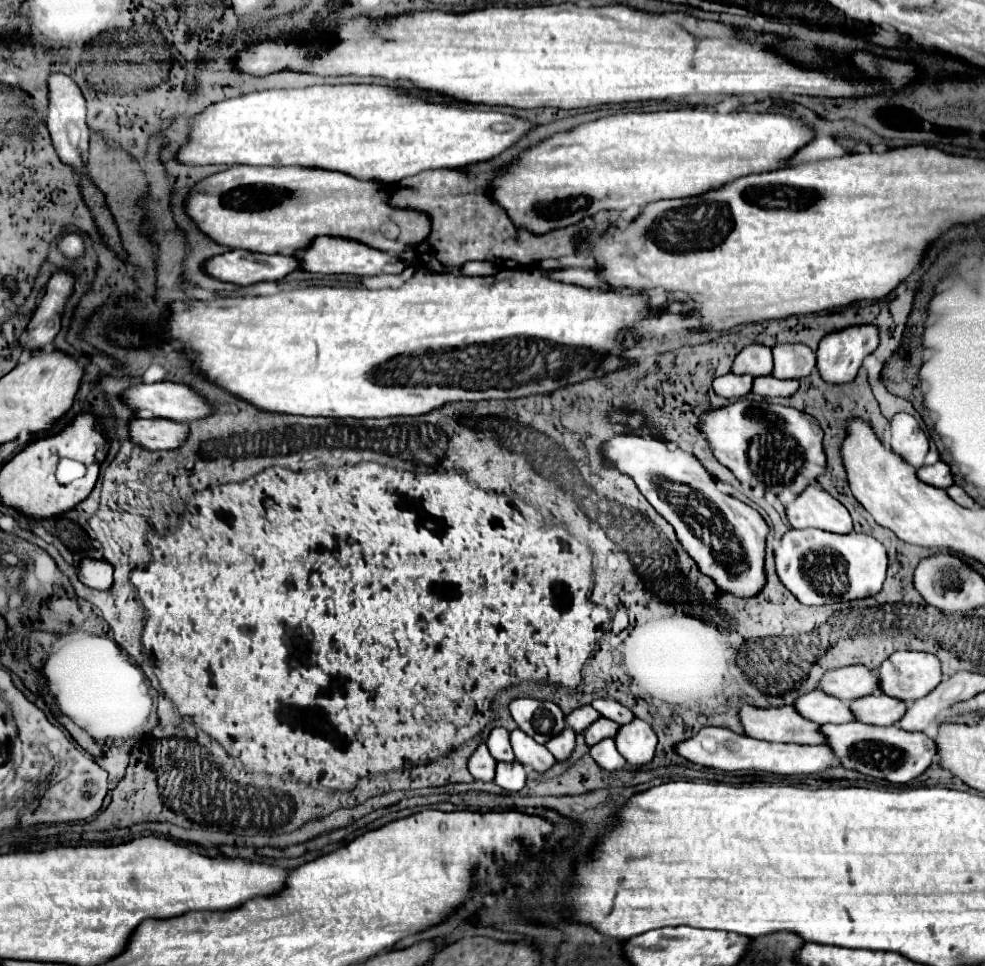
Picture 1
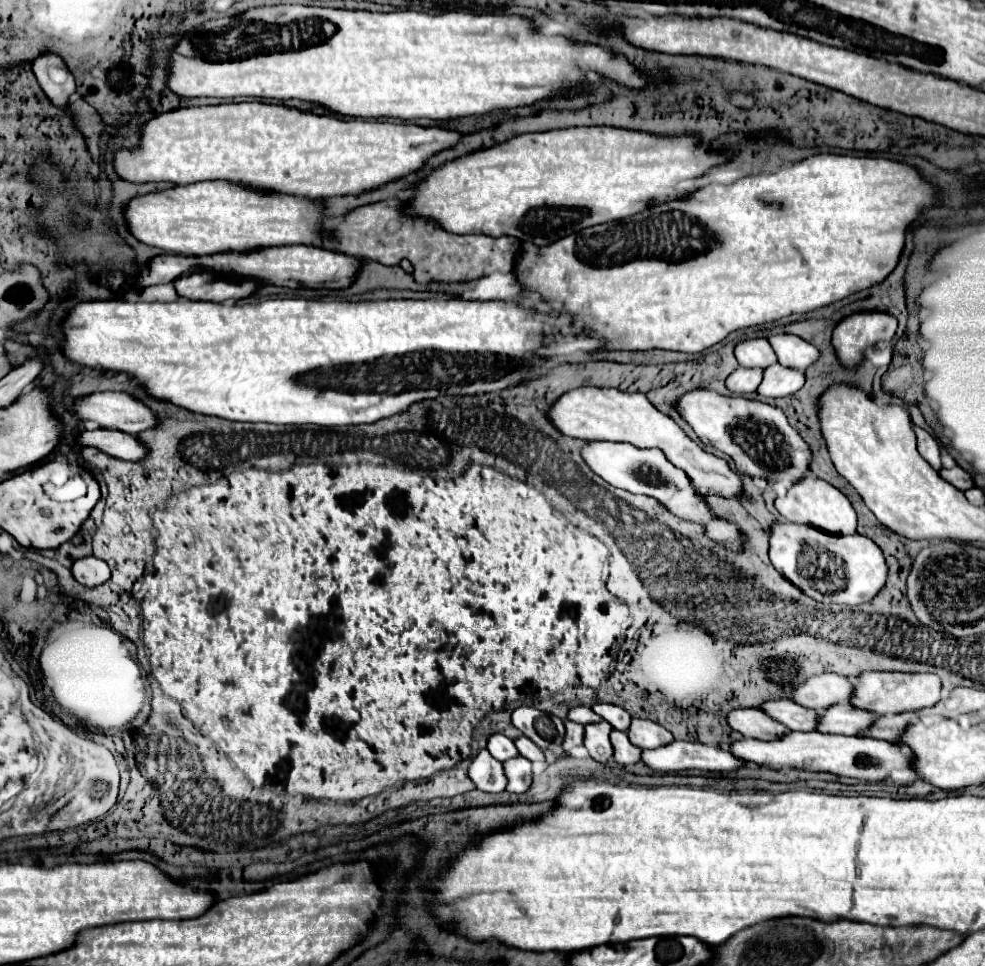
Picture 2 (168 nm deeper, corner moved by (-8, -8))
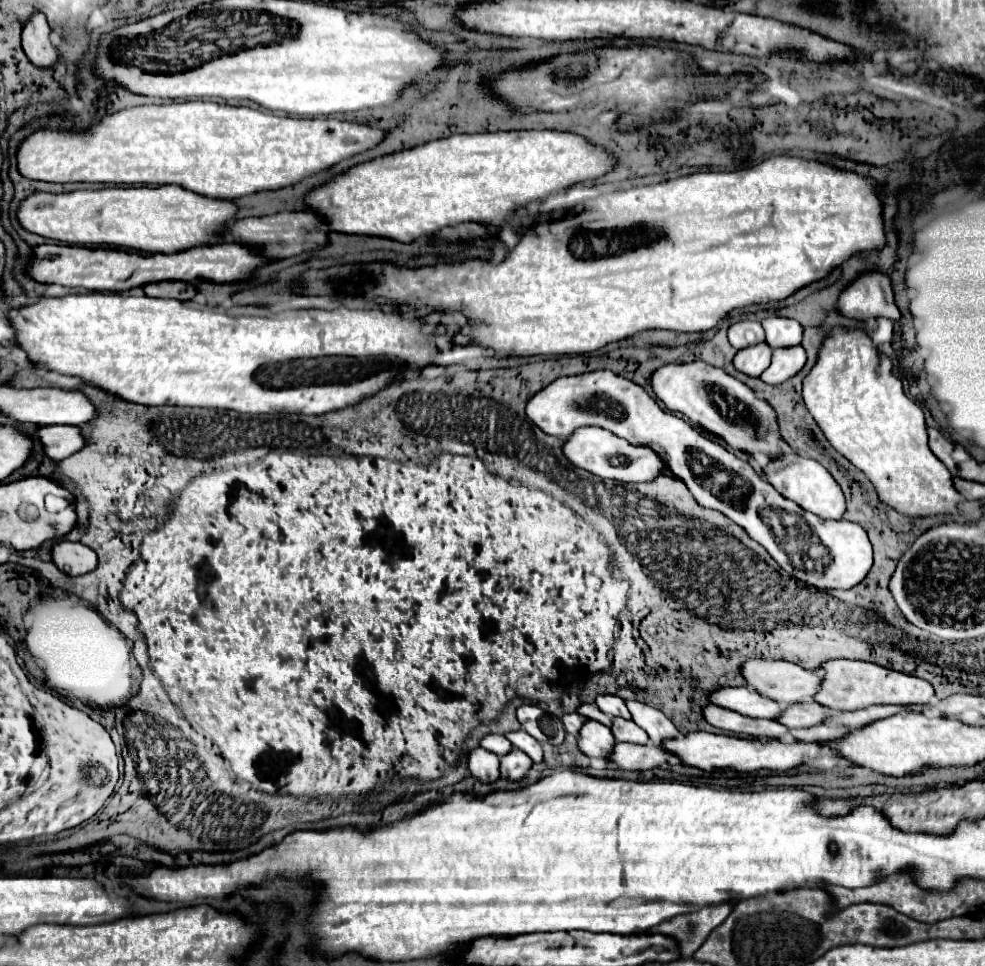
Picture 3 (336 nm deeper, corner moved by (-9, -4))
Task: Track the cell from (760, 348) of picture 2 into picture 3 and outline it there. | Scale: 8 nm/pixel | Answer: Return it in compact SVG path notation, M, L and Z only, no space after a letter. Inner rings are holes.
M740 321L728 327L728 341L734 349L744 349L764 341L764 329L758 321Z

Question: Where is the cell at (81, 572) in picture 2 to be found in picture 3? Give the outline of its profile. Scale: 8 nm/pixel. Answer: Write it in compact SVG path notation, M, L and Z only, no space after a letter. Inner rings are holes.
M60 541L52 547L52 561L56 567L68 575L84 575L90 573L92 567L98 565L96 553L82 543Z

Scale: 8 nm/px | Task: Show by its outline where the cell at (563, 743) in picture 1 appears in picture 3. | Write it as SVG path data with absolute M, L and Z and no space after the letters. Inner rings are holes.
M566 713L566 715L562 715L562 723L564 723L566 733L570 733L570 735L574 735L574 737L576 737L576 733L580 731L580 727L582 727L586 721L588 721L588 719L582 717L582 715L578 715L578 713Z

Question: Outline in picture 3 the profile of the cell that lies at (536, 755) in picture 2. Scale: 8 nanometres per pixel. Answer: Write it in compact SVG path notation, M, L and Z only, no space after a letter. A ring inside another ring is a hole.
M520 729L520 731L514 731L514 733L506 733L506 739L508 739L516 749L524 751L534 763L540 763L540 761L542 761L542 747L540 747L540 743L538 743L534 737L530 737L528 733L524 733L522 729Z

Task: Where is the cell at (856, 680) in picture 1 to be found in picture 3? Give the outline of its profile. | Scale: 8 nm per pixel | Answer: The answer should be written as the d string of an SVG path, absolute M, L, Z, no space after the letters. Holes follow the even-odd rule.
M746 659L742 665L742 677L748 687L780 705L812 701L812 693L820 687L820 677L814 671L780 659Z

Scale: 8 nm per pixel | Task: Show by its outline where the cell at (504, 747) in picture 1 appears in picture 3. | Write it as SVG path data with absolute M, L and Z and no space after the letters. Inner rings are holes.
M486 735L482 741L480 741L480 747L496 753L496 755L506 755L510 753L512 745L506 741L504 735Z

